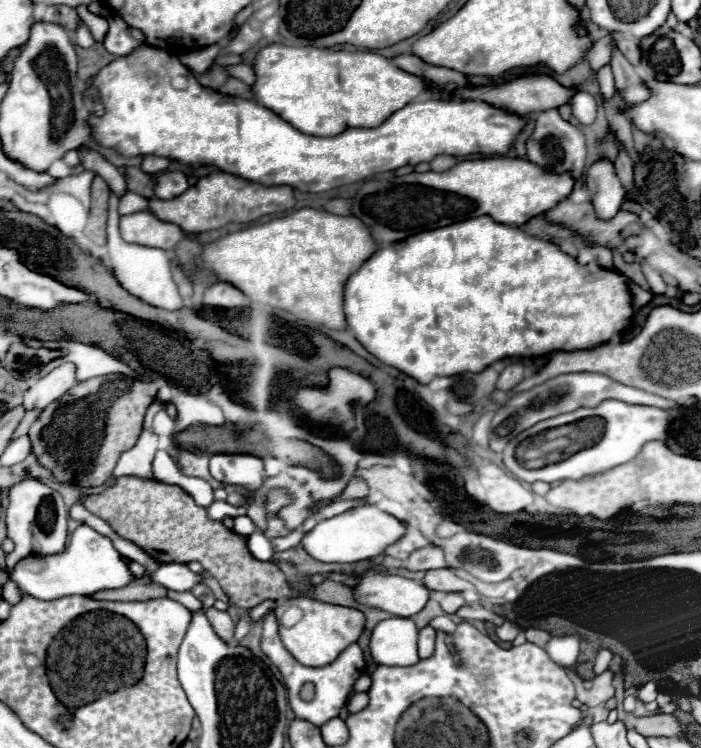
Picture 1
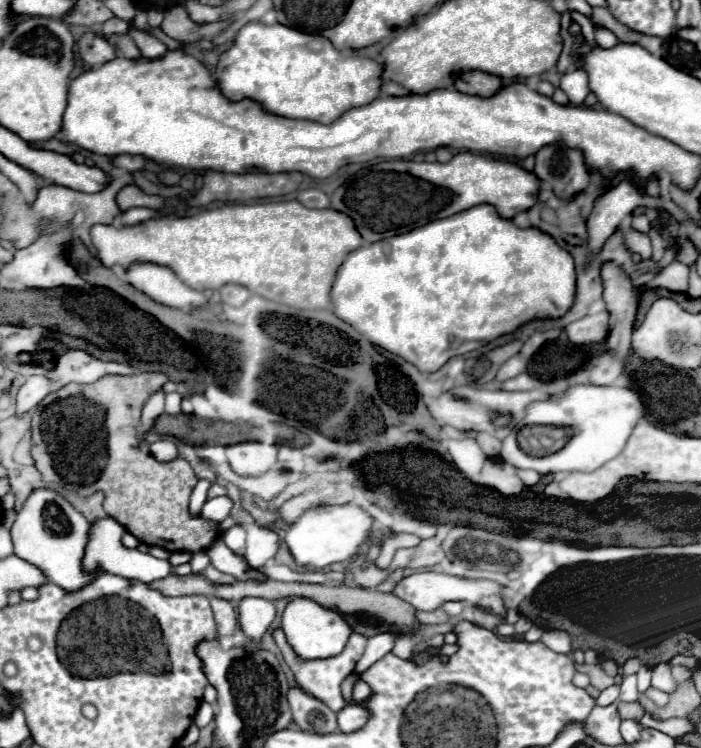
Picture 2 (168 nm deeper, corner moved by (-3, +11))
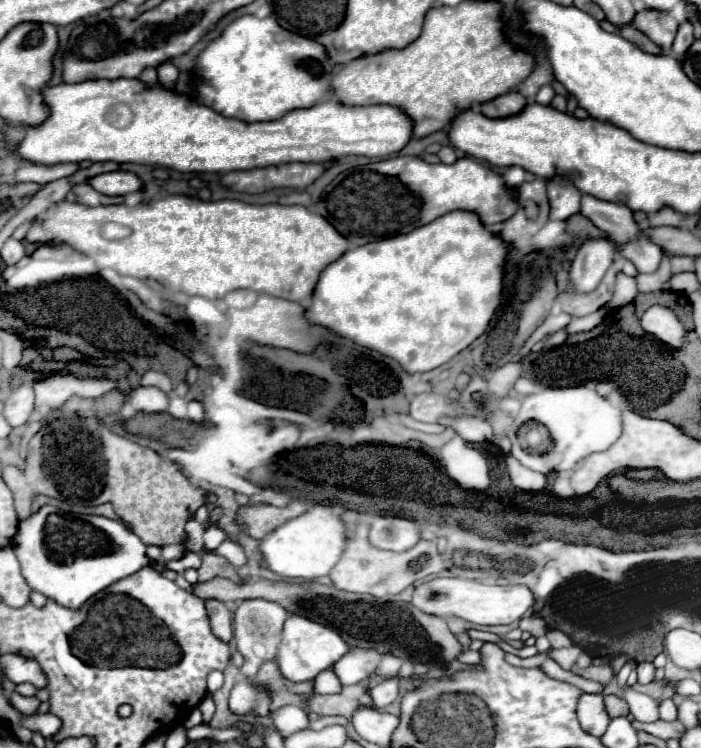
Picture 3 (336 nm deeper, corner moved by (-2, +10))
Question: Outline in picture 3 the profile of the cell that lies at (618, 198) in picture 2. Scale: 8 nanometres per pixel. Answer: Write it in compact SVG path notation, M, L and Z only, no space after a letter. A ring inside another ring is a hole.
M585 242L569 270L573 290L577 294L593 292L613 264L613 260L615 248L611 246L611 242Z

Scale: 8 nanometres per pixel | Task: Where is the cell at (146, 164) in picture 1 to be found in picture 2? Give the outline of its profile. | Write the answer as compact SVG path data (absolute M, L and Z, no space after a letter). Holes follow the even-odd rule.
M124 155L124 157L114 157L114 165L128 169L128 171L138 171L146 165L146 157L132 157L132 155Z

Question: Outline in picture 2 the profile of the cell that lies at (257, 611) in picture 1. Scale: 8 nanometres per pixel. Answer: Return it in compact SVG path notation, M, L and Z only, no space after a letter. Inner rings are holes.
M244 597L238 605L238 621L248 639L260 641L276 617L274 601L262 597Z

